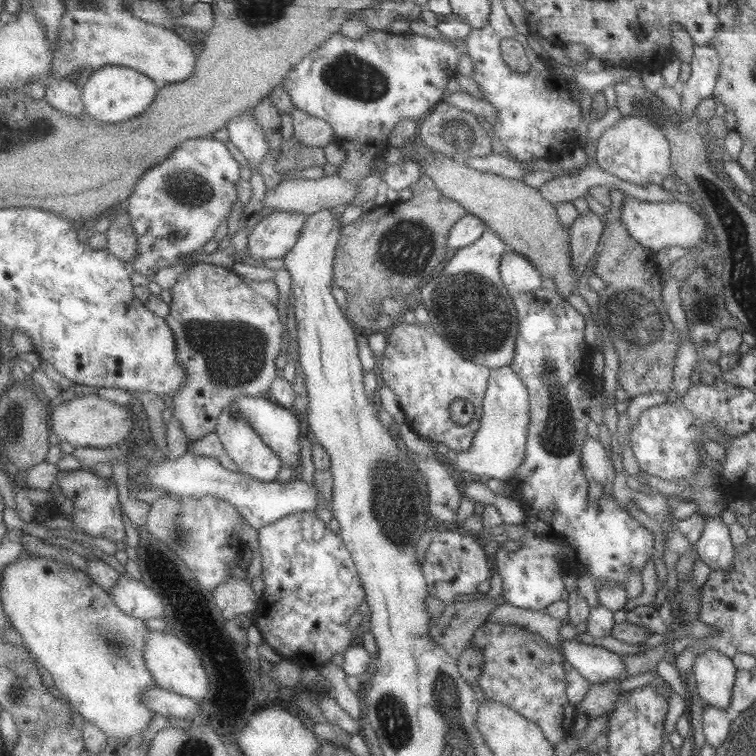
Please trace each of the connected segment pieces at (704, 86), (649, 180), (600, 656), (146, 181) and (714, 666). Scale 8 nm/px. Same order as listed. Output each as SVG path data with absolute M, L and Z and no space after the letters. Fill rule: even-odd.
M695 45L691 62L692 75L686 84L679 88L684 121L695 114L701 100L712 96L719 72L718 57L709 45Z
M622 116L602 135L596 146L597 166L632 184L673 184L675 175L671 164L671 143L667 142L664 131L658 129L648 117Z
M563 639L562 646L558 646L562 660L566 659L572 667L590 682L608 682L620 676L627 677L626 667L622 655L610 651L602 646L589 645L572 639Z
M198 138L181 145L168 160L150 168L140 179L134 194L128 201L131 217L138 237L140 237L140 254L134 262L128 264L130 270L140 272L153 278L162 268L185 264L194 266L194 252L204 251L204 246L214 239L220 230L220 224L228 220L234 204L238 202L238 182L242 180L242 165L234 158L230 148L224 142L214 138Z
M706 647L706 651L696 655L693 673L702 702L728 710L734 692L736 672L733 660L716 649Z

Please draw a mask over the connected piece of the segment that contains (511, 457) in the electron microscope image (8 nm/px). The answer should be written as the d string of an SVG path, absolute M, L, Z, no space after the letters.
M511 366L490 368L490 386L486 392L484 418L474 446L465 453L456 452L444 443L433 443L434 451L466 472L470 478L496 478L508 482L518 474L529 451L530 427L533 424L531 392L525 380Z

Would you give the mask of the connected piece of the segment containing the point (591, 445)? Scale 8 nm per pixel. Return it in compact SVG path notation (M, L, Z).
M586 437L586 442L582 445L581 458L586 478L590 482L600 482L604 486L616 477L609 453L599 440Z

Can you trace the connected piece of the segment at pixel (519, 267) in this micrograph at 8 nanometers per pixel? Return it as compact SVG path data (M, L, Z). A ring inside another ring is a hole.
M508 250L502 263L503 279L514 296L540 291L542 271L522 253Z

